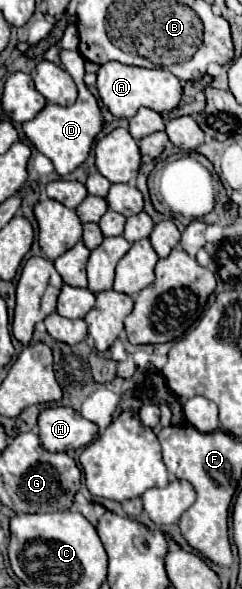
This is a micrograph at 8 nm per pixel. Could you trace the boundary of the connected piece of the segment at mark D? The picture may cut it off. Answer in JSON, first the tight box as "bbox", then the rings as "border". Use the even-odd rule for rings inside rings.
{"bbox":[22,48,102,176],"border":[[[60,48],[60,60],[64,70],[71,75],[78,86],[78,100],[72,106],[58,106],[58,104],[46,104],[38,116],[22,124],[22,130],[26,138],[32,142],[32,146],[44,154],[56,168],[56,174],[64,176],[76,170],[88,156],[92,142],[96,134],[102,130],[102,112],[98,106],[98,100],[90,94],[90,90],[84,84],[85,60],[76,50],[64,50]]]}

